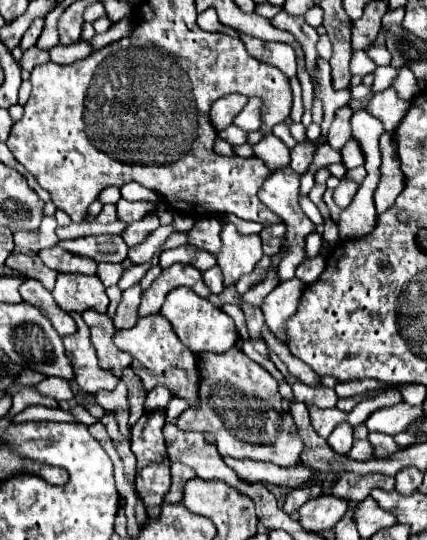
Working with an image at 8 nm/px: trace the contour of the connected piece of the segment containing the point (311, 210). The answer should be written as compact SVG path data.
M308 196L299 197L299 205L303 212L309 217L309 219L315 224L322 224L322 215L319 212L316 205L309 199Z

